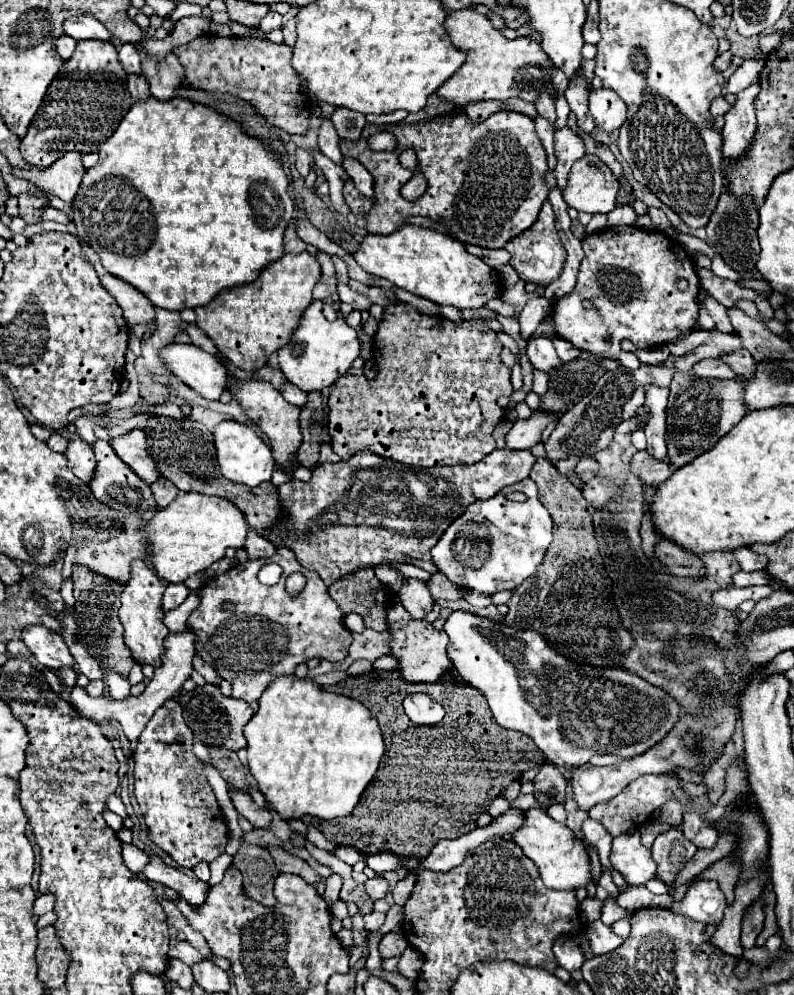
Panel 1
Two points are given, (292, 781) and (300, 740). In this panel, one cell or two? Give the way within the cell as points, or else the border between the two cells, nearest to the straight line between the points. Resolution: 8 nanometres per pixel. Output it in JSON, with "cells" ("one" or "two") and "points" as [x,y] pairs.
{"cells":"one","points":[[308,757]]}

